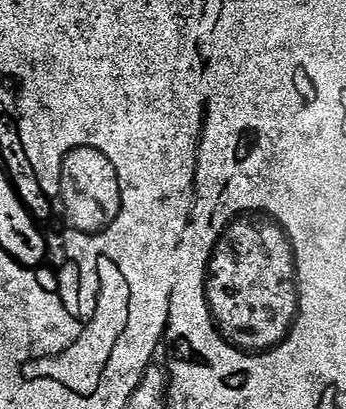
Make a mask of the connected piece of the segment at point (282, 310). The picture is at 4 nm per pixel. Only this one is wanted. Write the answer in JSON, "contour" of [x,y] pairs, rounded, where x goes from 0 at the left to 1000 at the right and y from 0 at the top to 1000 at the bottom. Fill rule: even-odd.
{"contour":[[[688,513],[653,533],[642,562],[630,562],[618,592],[607,592],[607,614],[595,619],[595,650],[584,650],[584,738],[595,738],[595,778],[607,778],[607,797],[618,804],[618,817],[676,856],[676,866],[699,866],[699,873],[769,875],[815,858],[815,846],[838,839],[850,824],[850,807],[861,807],[861,787],[873,787],[873,650],[861,650],[861,601],[850,601],[850,572],[827,562],[827,543],[803,533],[803,523],[780,523],[780,513]]]}

